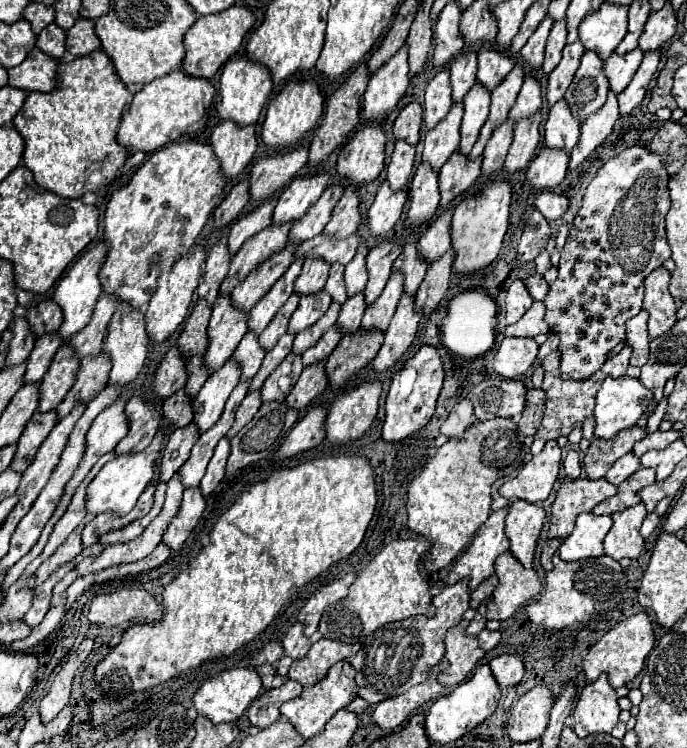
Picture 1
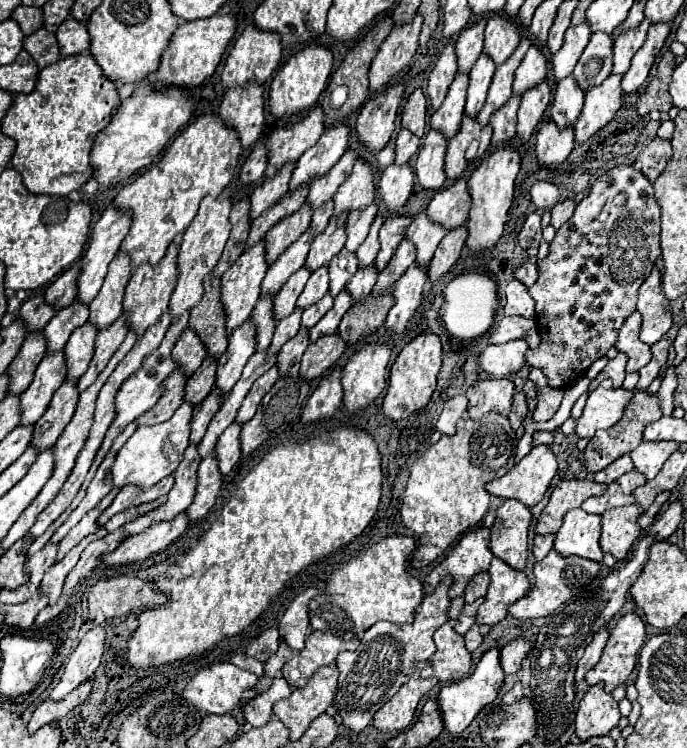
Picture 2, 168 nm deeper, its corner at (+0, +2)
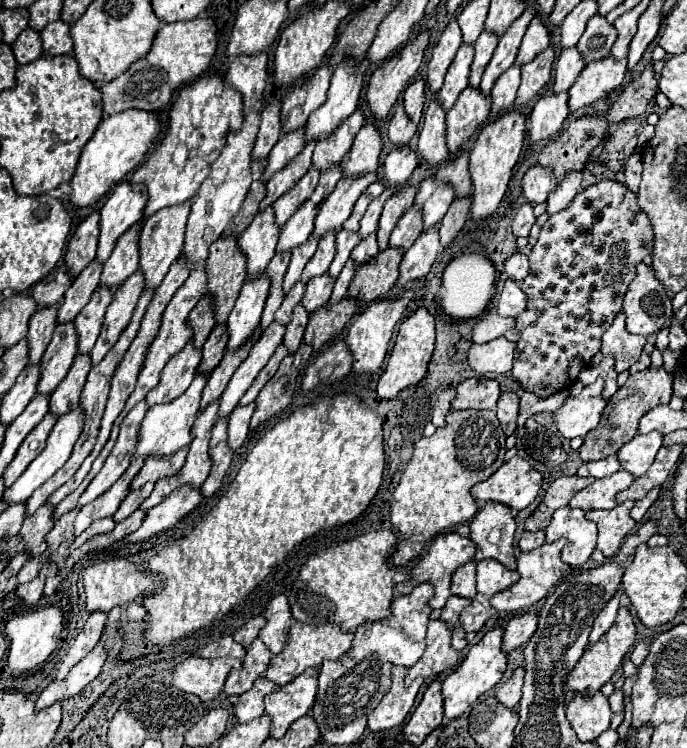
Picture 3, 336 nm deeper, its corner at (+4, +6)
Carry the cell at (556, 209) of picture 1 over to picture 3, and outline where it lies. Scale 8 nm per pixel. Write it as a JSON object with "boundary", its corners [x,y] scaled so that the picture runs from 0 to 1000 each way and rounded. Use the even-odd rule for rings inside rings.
{"boundary":[[[774,222],[766,233],[763,233],[763,241],[760,241],[760,257],[763,262],[783,273],[783,270],[795,270],[798,267],[798,259],[809,251],[809,241],[806,235],[789,225],[789,222]]]}

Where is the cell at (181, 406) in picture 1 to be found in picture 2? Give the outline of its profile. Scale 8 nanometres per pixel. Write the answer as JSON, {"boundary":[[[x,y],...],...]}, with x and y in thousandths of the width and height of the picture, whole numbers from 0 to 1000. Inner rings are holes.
{"boundary":[[[300,476],[294,489],[274,505],[271,513],[271,537],[291,540],[309,521],[309,508],[314,508],[314,479]]]}

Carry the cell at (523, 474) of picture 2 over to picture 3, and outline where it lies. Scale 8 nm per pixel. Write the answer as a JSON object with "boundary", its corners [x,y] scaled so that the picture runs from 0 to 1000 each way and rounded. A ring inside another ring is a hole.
{"boundary":[[[748,610],[734,618],[710,642],[687,652],[693,668],[719,668],[742,679],[760,682],[783,663],[789,652],[789,634],[777,628],[763,612]]]}

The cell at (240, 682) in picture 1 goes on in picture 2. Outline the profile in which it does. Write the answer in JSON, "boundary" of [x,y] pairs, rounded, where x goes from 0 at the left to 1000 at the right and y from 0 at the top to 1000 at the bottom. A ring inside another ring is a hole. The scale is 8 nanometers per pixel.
{"boundary":[[[317,885],[288,896],[271,914],[265,930],[297,955],[332,955],[373,912],[373,901],[335,885]]]}

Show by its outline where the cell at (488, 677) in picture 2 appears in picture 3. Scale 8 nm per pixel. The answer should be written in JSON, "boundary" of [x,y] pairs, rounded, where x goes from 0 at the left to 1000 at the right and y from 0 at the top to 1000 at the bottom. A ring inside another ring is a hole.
{"boundary":[[[719,840],[713,845],[707,845],[707,850],[684,866],[684,872],[678,874],[675,885],[670,888],[670,893],[664,893],[646,912],[643,912],[643,930],[646,930],[646,957],[652,963],[664,963],[670,960],[687,939],[693,939],[699,933],[699,928],[710,925],[713,920],[719,920],[734,896],[737,896],[737,877],[728,869],[731,864],[731,840]]]}

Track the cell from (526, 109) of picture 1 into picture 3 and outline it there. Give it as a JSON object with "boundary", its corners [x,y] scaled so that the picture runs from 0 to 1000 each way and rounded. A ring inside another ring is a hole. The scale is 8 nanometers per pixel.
{"boundary":[[[777,21],[777,27],[771,29],[771,35],[769,35],[769,40],[763,45],[763,53],[757,59],[757,67],[754,67],[754,75],[751,75],[751,86],[763,88],[766,83],[777,80],[789,67],[798,64],[798,59],[801,59],[798,37],[792,35],[786,21]]]}

